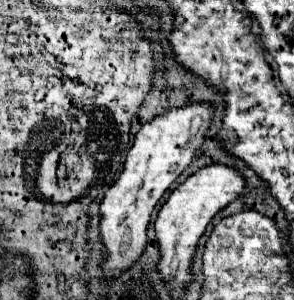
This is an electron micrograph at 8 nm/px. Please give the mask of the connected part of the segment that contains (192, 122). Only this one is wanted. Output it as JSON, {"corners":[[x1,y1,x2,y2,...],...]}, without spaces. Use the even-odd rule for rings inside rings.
{"corners":[[190,102,180,108,168,108,164,114,146,122,130,148,124,170,116,184,112,184,100,204,102,222,100,234,106,244,108,258,102,264,106,276,114,278,118,272,126,270,146,246,146,226,150,222,150,214,162,194,170,188,170,184,184,172,184,168,192,162,194,154,206,140,214,116,214,106,210,102]]}

